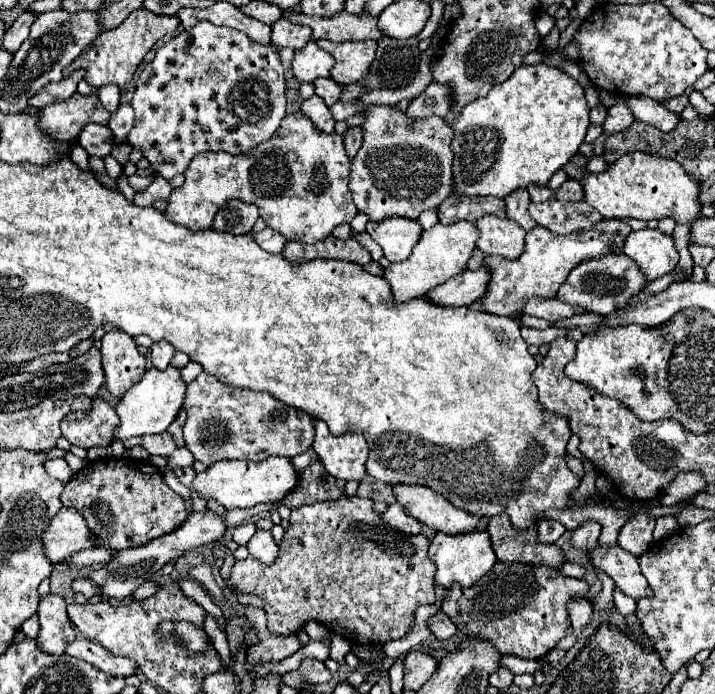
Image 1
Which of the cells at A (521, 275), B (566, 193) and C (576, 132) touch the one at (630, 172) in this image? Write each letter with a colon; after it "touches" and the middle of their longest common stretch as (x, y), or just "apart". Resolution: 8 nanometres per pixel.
A: touches (614, 218)
B: touches (583, 190)
C: apart

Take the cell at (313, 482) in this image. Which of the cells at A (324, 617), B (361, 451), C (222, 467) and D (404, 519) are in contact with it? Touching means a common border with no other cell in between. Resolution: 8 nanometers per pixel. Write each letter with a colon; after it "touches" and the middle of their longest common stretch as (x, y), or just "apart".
A: touches (317, 501)
B: touches (326, 469)
C: touches (293, 487)
D: apart

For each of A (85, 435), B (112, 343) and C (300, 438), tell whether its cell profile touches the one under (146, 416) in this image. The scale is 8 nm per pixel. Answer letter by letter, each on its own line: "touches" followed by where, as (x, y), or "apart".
A: touches (118, 419)
B: touches (131, 385)
C: touches (185, 394)

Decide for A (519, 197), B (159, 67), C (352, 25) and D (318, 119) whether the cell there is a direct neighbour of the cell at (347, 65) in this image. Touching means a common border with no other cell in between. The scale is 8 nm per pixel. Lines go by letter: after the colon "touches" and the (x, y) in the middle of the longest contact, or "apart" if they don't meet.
A: apart
B: apart
C: touches (345, 41)
D: apart

